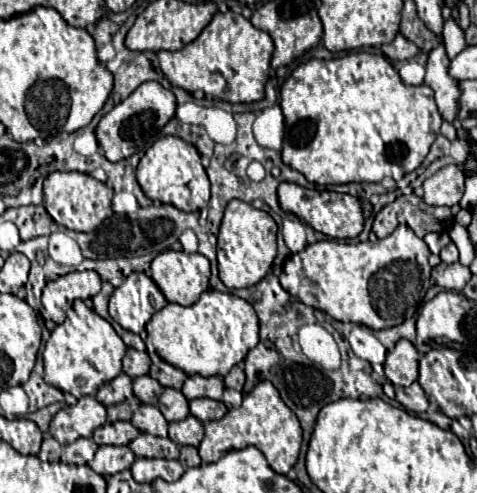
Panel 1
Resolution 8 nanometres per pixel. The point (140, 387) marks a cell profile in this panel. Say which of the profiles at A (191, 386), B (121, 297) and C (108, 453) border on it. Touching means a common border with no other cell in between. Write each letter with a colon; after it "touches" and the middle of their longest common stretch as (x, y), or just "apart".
A: apart
B: apart
C: apart

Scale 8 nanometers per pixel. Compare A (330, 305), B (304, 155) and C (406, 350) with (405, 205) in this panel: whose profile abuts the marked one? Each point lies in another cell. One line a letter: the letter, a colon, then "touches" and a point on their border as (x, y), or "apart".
A: touches (408, 226)
B: apart
C: apart

